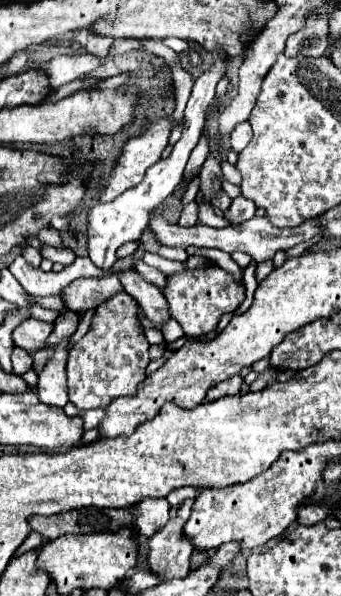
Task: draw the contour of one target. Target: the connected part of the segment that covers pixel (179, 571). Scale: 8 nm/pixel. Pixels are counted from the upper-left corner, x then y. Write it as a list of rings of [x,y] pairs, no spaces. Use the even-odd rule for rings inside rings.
[[[193,498],[171,508],[171,520],[149,538],[149,566],[153,572],[163,574],[165,580],[183,578],[189,572],[189,556],[193,546],[183,534],[183,526],[191,516]]]

